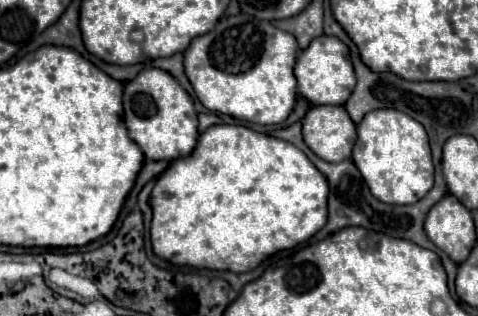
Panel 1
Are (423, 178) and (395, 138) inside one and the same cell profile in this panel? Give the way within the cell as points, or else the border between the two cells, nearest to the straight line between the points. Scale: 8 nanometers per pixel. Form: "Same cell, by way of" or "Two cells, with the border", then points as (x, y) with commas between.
Same cell, by way of (417, 179), (405, 173)

